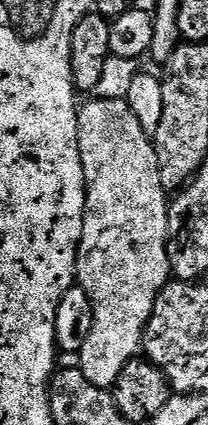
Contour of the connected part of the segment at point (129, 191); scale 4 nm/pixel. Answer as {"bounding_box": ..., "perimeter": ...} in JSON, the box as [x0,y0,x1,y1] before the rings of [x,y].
{"bounding_box":[75,97,171,388],"perimeter":[[[98,97],[92,101],[86,106],[84,103],[77,112],[79,152],[85,173],[85,219],[77,249],[75,282],[87,292],[93,309],[91,336],[87,336],[87,344],[81,349],[79,369],[92,385],[112,388],[119,372],[123,372],[132,358],[138,357],[155,300],[171,280],[167,256],[170,199],[159,180],[159,160],[152,137],[143,132],[143,124],[135,120],[128,102],[124,98]]]}

